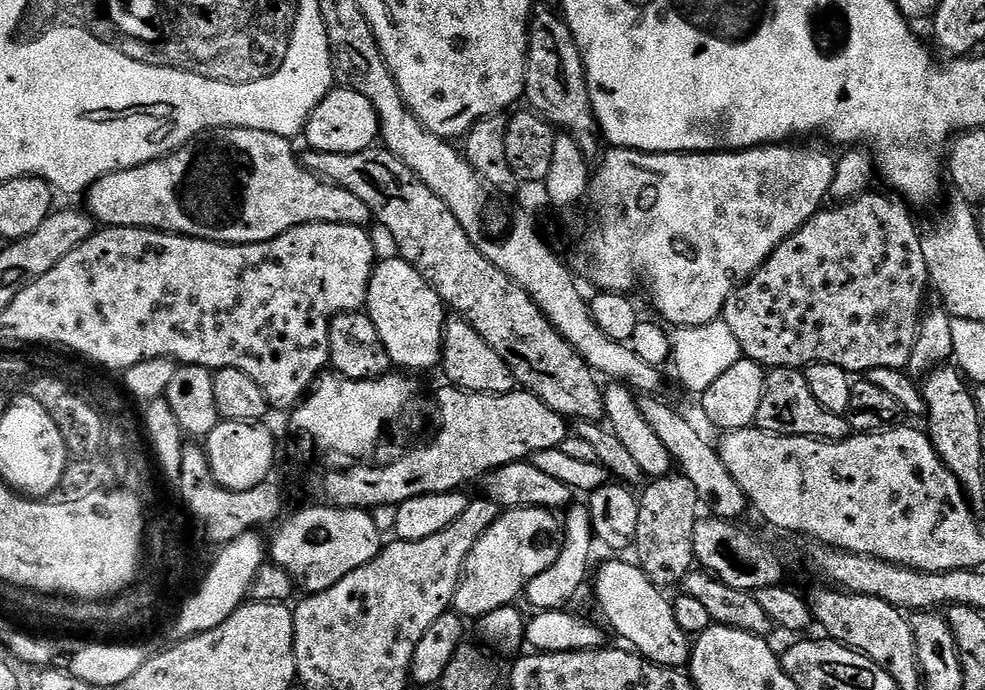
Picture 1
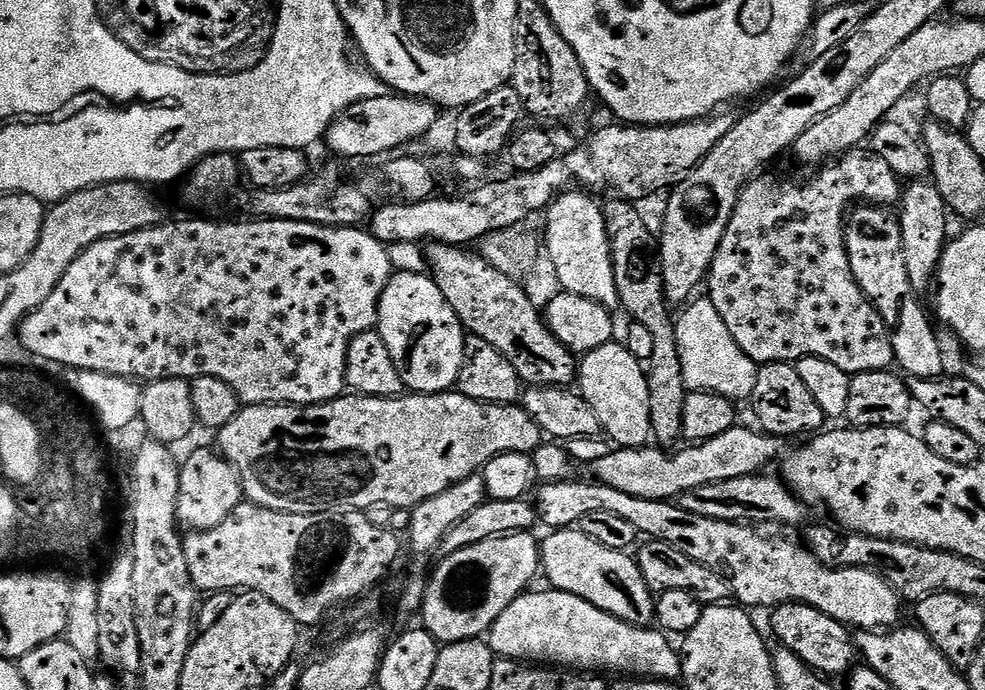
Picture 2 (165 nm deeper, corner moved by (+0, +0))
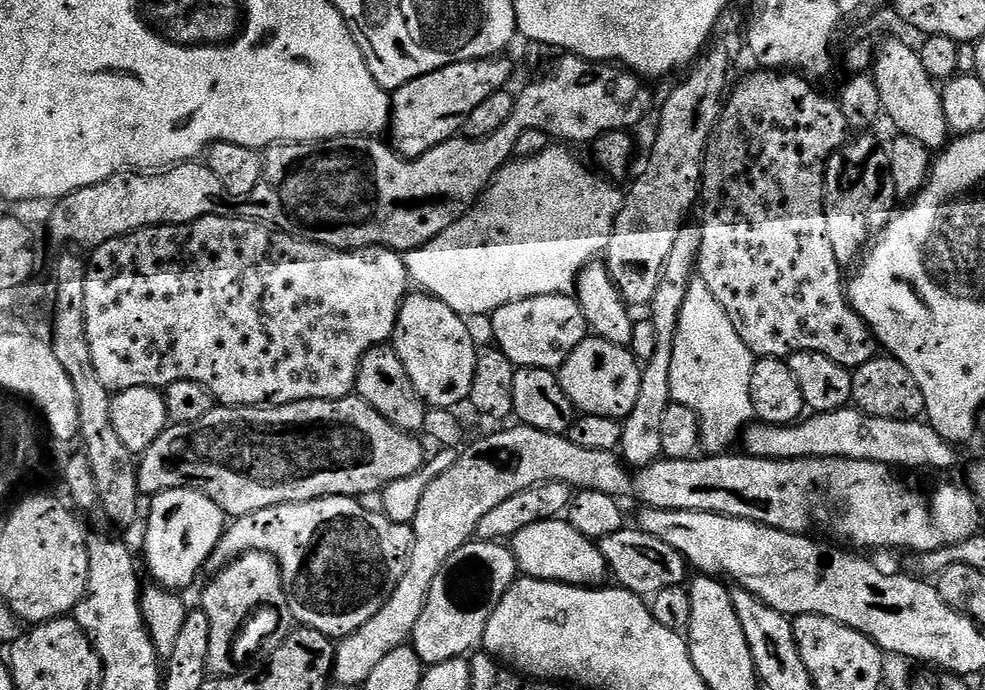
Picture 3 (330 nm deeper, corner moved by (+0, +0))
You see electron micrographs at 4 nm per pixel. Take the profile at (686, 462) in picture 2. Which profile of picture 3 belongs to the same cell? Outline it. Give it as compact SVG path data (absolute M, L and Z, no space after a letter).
M855 406L833 412L817 412L795 424L753 422L742 433L743 451L767 460L869 460L904 468L952 468L957 449L945 442L931 424L914 420L874 418Z

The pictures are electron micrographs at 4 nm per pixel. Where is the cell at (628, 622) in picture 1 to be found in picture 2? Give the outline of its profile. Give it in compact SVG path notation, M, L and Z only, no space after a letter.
M575 527L552 530L547 535L540 544L540 558L543 575L548 575L553 589L574 594L636 628L649 627L655 621L656 596L642 578L639 563L633 557L631 560L627 551L602 546Z

